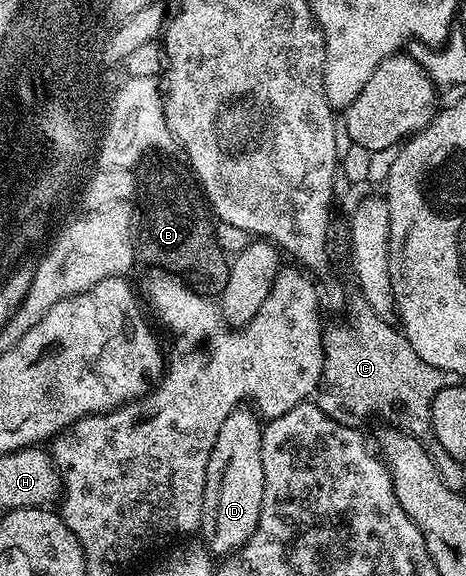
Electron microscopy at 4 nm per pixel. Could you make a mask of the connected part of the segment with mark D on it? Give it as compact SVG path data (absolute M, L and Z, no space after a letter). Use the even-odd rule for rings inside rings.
M251 407L235 408L222 422L214 438L214 450L206 466L206 486L202 494L202 518L198 529L203 543L216 558L227 558L254 534L262 514L266 474L262 470L264 424Z

